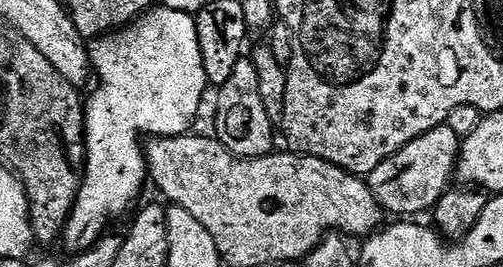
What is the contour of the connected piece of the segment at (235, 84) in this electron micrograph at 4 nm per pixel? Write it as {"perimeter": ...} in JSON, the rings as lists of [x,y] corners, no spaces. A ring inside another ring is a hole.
{"perimeter":[[[242,57],[226,83],[218,87],[216,95],[216,131],[215,138],[219,139],[232,155],[240,159],[257,159],[263,155],[273,154],[272,131],[274,125],[266,115],[262,105],[261,90],[258,85],[258,70],[252,64],[251,58]]]}

